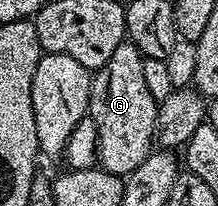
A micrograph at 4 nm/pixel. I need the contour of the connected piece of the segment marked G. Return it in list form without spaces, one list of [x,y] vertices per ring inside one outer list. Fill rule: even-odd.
[[[124,42],[113,50],[109,62],[105,62],[92,75],[91,93],[87,111],[97,126],[99,147],[98,167],[114,176],[128,177],[145,158],[150,156],[155,144],[155,123],[159,105],[149,94],[141,70],[144,57],[134,44]]]

